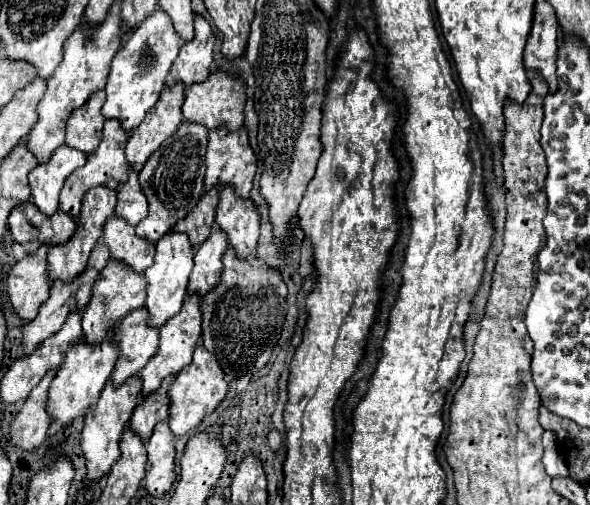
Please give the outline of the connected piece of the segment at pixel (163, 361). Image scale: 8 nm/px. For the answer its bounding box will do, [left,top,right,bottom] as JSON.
[138,294,202,396]

